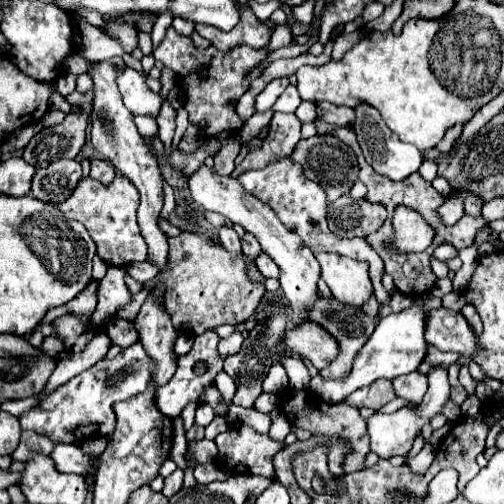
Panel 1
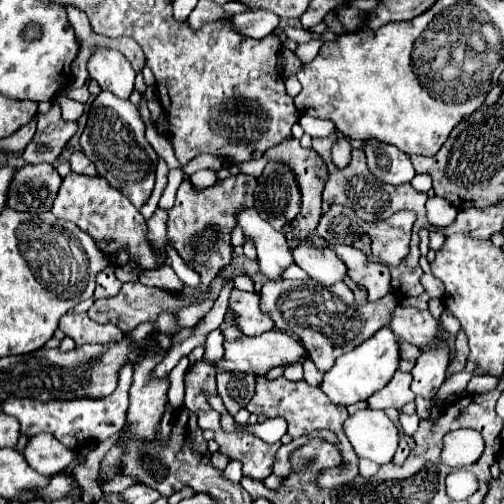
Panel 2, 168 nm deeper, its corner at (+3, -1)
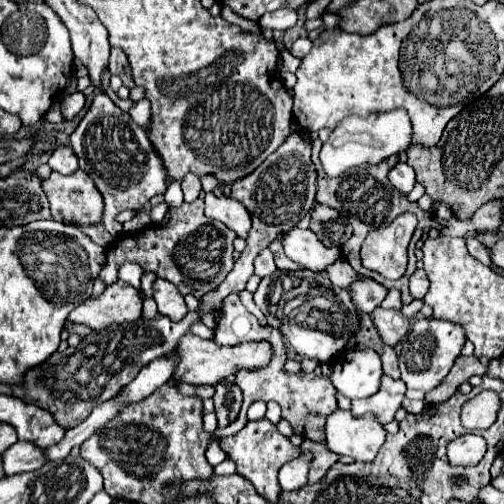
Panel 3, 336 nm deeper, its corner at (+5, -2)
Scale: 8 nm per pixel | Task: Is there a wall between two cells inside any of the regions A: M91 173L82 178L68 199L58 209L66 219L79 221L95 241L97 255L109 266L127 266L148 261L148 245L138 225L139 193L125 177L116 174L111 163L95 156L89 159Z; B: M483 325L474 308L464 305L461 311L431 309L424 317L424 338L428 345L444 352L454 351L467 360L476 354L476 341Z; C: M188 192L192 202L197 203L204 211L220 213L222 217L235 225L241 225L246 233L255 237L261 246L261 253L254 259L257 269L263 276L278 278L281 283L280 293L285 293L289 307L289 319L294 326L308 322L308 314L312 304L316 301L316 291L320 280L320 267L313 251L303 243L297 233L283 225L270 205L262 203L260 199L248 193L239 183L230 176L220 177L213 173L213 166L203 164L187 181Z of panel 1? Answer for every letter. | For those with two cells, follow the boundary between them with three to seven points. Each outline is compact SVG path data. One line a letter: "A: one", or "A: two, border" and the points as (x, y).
A: two, border (116, 174), (112, 181), (108, 183), (89, 176)
B: two, border (461, 312), (468, 324), (477, 336)
C: two, border (262, 249), (275, 264), (277, 276)

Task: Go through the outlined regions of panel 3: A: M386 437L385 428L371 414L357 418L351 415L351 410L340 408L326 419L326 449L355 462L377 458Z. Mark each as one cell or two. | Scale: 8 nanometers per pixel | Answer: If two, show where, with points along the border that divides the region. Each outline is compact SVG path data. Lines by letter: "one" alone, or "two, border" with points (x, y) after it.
A: one

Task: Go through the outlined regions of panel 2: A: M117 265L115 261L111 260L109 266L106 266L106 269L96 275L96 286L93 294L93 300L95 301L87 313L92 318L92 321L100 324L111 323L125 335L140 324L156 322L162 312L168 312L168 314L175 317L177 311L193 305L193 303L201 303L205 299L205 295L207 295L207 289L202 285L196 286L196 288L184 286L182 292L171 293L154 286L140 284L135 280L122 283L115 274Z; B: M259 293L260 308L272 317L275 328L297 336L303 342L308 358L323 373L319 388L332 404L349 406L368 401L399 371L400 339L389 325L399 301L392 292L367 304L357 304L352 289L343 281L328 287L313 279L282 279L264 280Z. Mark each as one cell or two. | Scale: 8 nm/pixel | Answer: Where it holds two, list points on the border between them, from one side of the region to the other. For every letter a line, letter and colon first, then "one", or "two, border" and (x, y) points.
A: two, border (123, 283), (118, 293), (95, 300)
B: two, border (388, 325), (380, 327), (352, 349), (341, 354), (332, 366), (323, 373)

